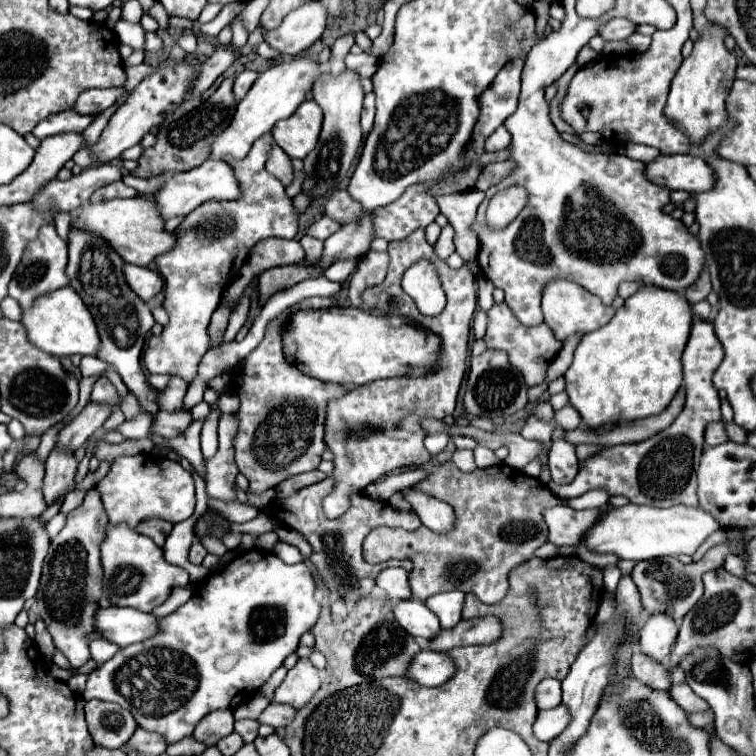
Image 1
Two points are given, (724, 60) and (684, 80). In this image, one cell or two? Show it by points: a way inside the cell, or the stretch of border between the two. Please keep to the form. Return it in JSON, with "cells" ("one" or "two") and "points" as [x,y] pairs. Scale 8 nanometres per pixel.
{"cells":"one","points":[[704,67]]}

